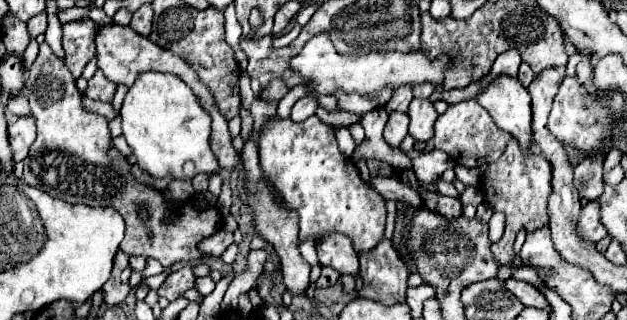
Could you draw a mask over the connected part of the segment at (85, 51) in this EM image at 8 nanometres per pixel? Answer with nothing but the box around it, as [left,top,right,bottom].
[63,17,99,79]

